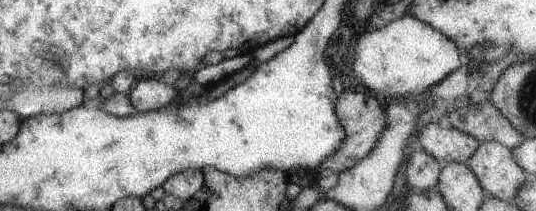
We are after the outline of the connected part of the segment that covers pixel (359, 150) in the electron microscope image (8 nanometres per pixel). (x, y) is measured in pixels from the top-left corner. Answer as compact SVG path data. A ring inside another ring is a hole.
M356 90L354 93L338 94L333 101L333 111L341 128L344 130L344 139L340 147L335 152L328 154L320 160L319 168L339 174L359 162L372 149L378 136L381 136L385 124L383 109L376 103L373 96L368 95L365 91Z

